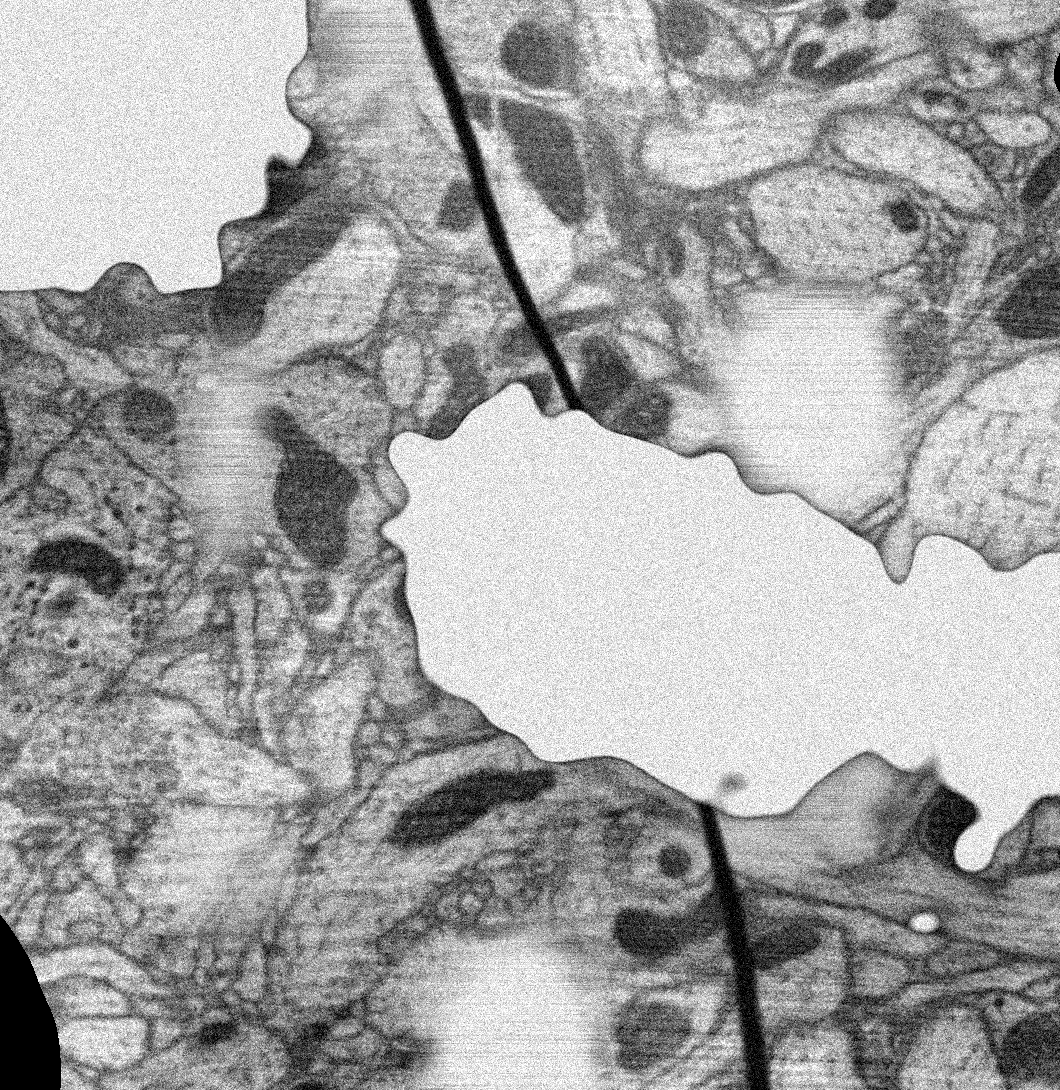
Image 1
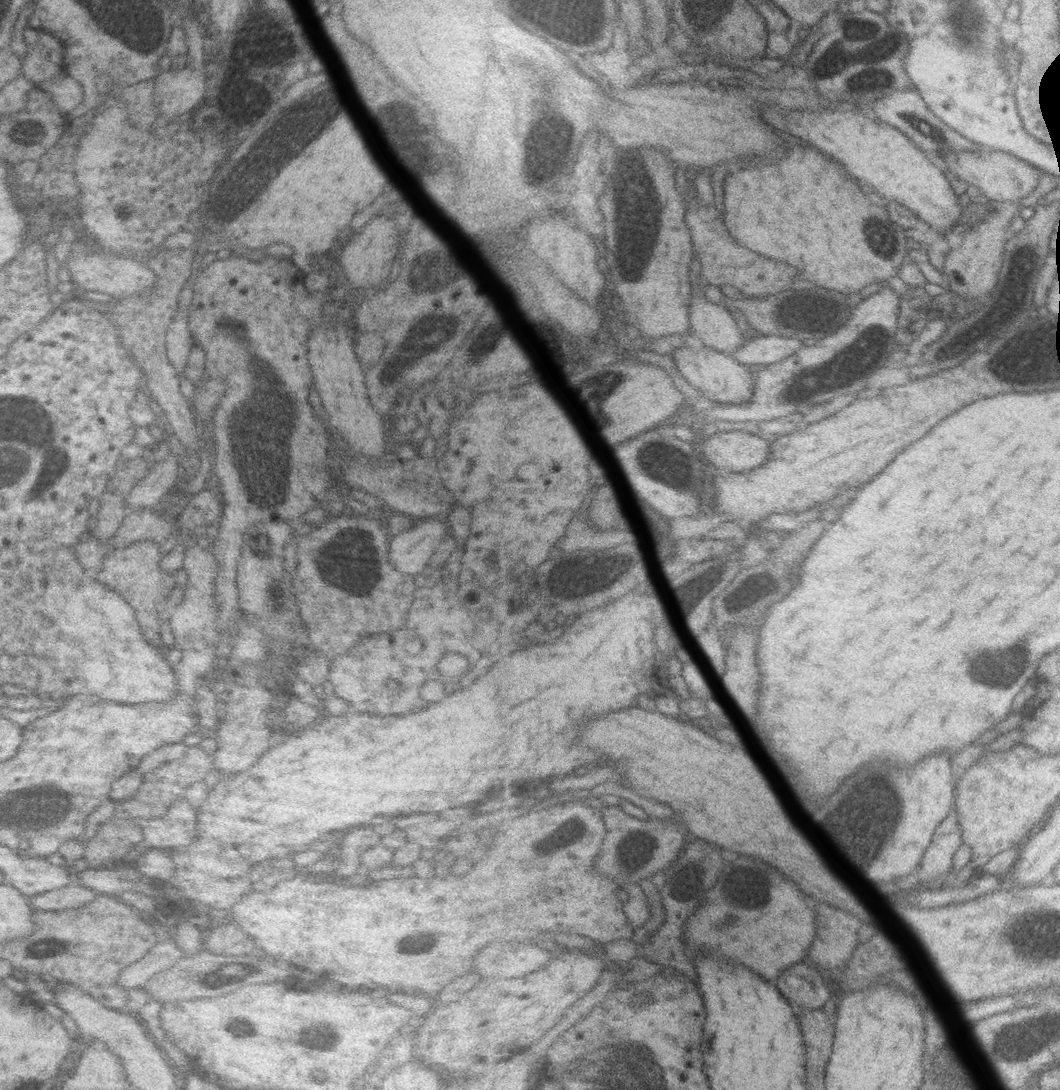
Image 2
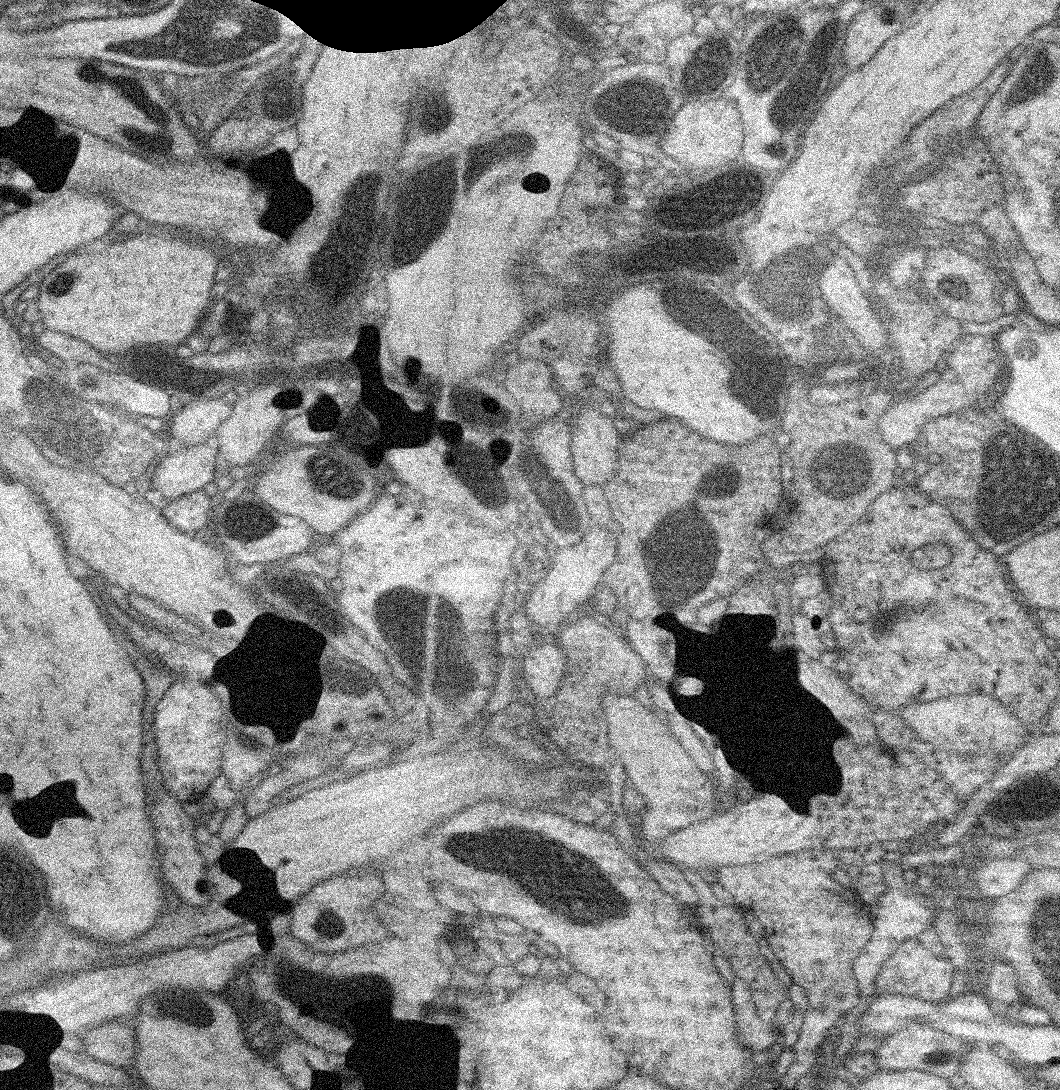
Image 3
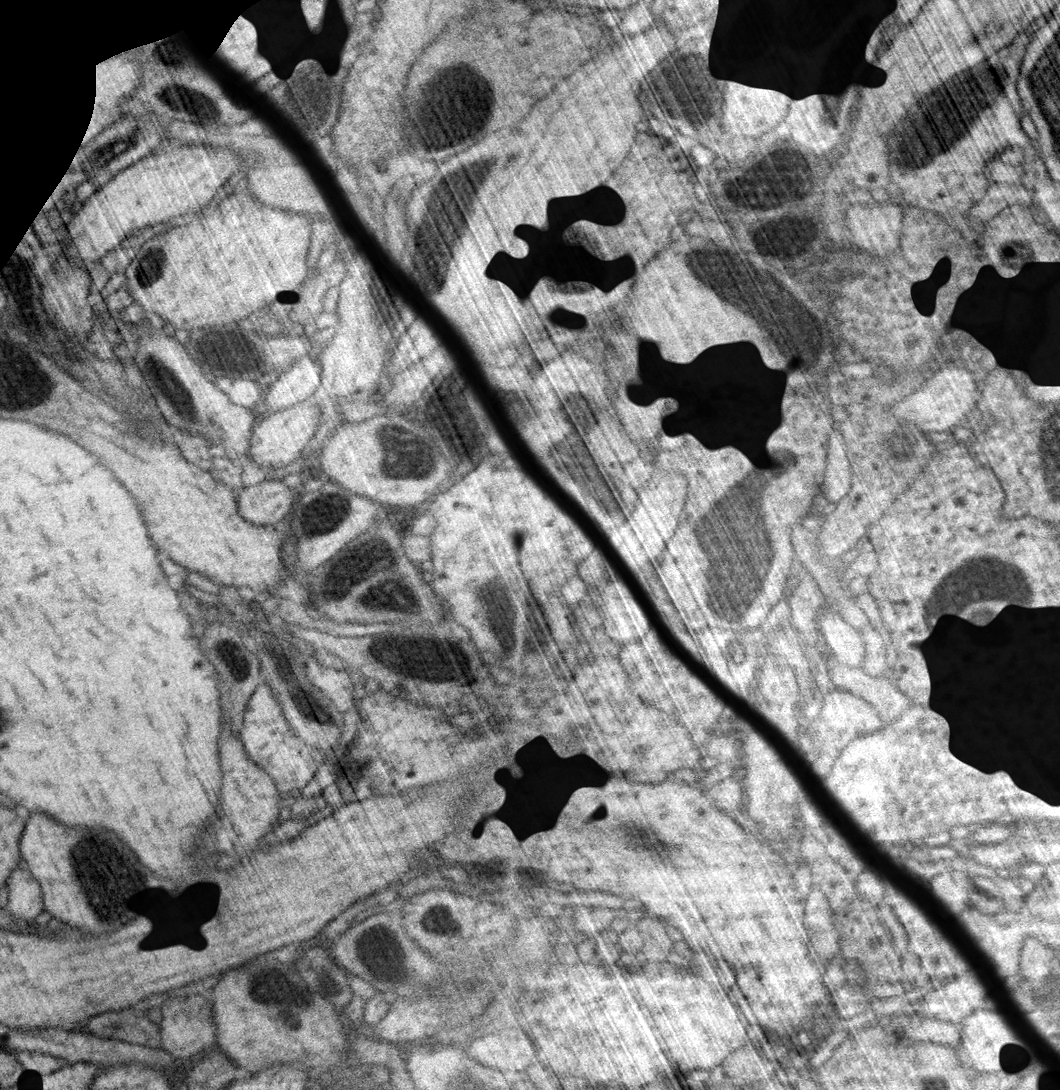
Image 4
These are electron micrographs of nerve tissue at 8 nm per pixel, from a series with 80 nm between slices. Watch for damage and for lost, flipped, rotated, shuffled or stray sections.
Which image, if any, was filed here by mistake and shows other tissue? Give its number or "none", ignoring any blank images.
none

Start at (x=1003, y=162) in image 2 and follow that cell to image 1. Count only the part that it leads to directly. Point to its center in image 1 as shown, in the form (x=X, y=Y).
(x=1020, y=131)

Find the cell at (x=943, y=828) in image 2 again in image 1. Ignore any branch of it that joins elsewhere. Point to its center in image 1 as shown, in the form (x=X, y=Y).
(x=1050, y=830)

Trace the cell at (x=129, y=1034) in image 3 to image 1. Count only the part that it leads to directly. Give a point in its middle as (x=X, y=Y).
(x=875, y=974)

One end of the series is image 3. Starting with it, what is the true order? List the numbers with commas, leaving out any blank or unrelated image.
3, 1, 4, 2

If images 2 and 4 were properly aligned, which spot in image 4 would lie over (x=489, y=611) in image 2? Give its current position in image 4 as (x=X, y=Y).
(x=534, y=682)

